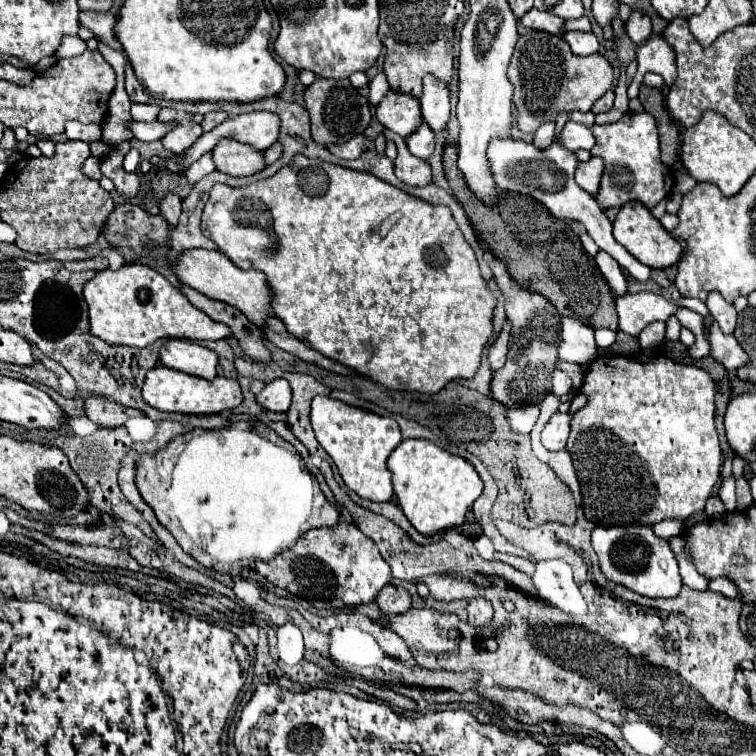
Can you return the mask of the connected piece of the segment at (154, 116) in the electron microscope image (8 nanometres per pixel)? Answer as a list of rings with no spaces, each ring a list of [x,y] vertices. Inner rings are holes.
[[[132,104],[132,118],[138,122],[154,122],[158,120],[160,106],[152,104]]]

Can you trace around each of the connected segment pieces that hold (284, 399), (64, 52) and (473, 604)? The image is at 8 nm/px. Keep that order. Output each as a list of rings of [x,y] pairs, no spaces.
[[[276,378],[276,380],[268,382],[260,394],[256,394],[256,400],[264,410],[286,412],[290,408],[290,400],[292,400],[290,384],[284,378]]]
[[[66,36],[62,40],[60,50],[56,52],[56,58],[66,58],[66,56],[74,56],[74,54],[82,54],[86,50],[86,42],[78,36]]]
[[[476,598],[476,600],[470,600],[468,602],[468,622],[470,626],[474,628],[484,628],[486,624],[490,624],[492,616],[494,616],[494,610],[492,610],[492,604],[484,598]]]

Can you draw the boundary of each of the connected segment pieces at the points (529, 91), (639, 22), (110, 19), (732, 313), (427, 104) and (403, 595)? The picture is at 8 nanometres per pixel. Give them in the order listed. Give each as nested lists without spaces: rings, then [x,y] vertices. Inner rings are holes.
[[[528,30],[524,36],[518,38],[512,62],[508,68],[508,78],[514,84],[514,106],[516,106],[516,126],[522,132],[534,134],[542,122],[556,120],[560,112],[572,114],[574,110],[580,112],[590,112],[592,104],[612,86],[612,66],[602,54],[592,54],[592,56],[576,56],[572,54],[570,46],[562,36],[554,36],[548,32],[538,32],[538,30]]]
[[[632,12],[632,16],[626,22],[626,34],[632,38],[632,42],[642,44],[650,38],[652,34],[652,24],[650,18],[642,12]]]
[[[80,12],[80,24],[90,28],[98,40],[102,40],[104,44],[108,44],[110,48],[118,50],[118,52],[124,52],[122,50],[122,44],[118,42],[116,38],[116,32],[114,32],[114,26],[116,26],[116,18],[106,12],[106,14],[96,14],[96,12]]]
[[[712,292],[708,296],[708,300],[706,300],[706,306],[708,306],[712,318],[720,324],[722,332],[724,334],[732,334],[734,326],[736,326],[736,316],[738,316],[734,306],[730,302],[726,302],[720,292]]]
[[[434,76],[424,78],[424,92],[420,98],[422,118],[436,132],[442,134],[450,120],[450,94],[446,86]]]
[[[388,584],[376,598],[376,604],[382,614],[402,614],[410,610],[410,594],[402,588]]]

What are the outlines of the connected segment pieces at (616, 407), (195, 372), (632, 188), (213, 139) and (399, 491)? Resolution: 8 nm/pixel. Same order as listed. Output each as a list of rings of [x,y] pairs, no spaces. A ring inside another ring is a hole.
[[[658,354],[646,362],[630,356],[598,356],[586,370],[584,382],[580,386],[580,394],[586,396],[586,406],[580,408],[576,414],[572,414],[572,432],[566,442],[566,450],[572,456],[572,464],[576,470],[576,476],[580,480],[582,488],[582,508],[586,520],[594,520],[596,526],[626,526],[626,524],[656,524],[662,520],[686,520],[688,516],[702,512],[706,508],[706,500],[712,494],[712,488],[716,486],[720,478],[720,444],[718,434],[714,428],[714,396],[716,396],[716,384],[712,376],[694,364],[680,364],[664,354]]]
[[[168,340],[160,350],[160,362],[168,368],[206,380],[212,380],[218,374],[218,354],[188,340]]]
[[[628,112],[622,116],[622,120],[614,124],[596,124],[592,128],[596,144],[590,150],[592,156],[599,156],[604,160],[604,174],[602,184],[596,192],[598,204],[602,204],[602,210],[622,206],[626,202],[638,200],[646,208],[654,208],[658,202],[662,202],[670,190],[672,190],[672,176],[668,168],[660,160],[660,148],[658,148],[658,130],[654,116],[642,112]]]
[[[270,112],[240,114],[214,126],[210,132],[204,132],[190,148],[184,150],[182,156],[177,155],[176,159],[187,169],[194,164],[198,156],[202,156],[204,152],[210,152],[220,138],[232,138],[236,142],[250,144],[252,148],[266,150],[278,140],[278,126],[280,126],[278,116]]]
[[[402,440],[388,458],[394,494],[410,524],[422,534],[436,534],[460,526],[474,500],[482,494],[482,480],[468,460],[454,456],[430,440]]]

